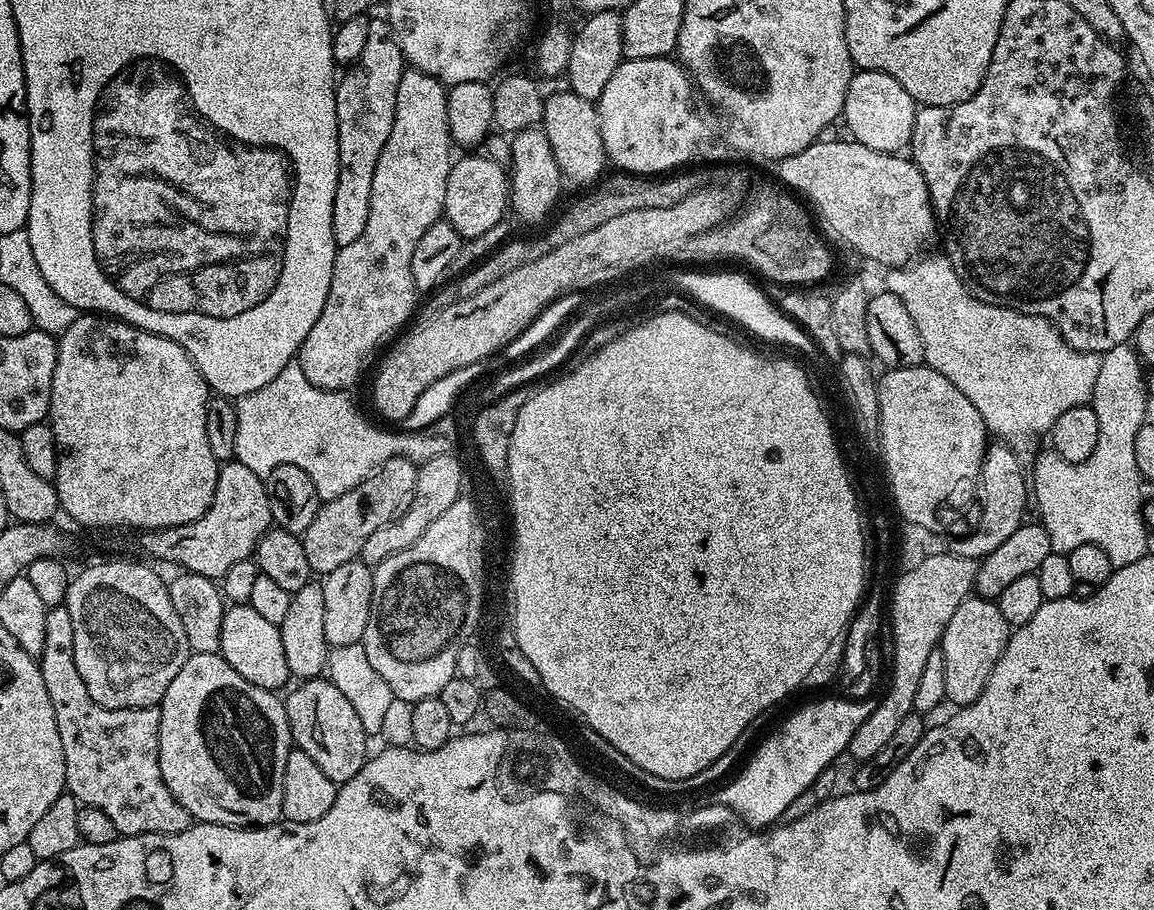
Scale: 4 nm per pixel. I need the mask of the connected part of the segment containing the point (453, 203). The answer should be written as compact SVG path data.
M476 154L465 155L468 156L465 160L457 159L453 163L446 182L446 202L444 203L443 219L451 222L454 230L458 230L458 234L464 240L473 240L478 238L478 234L486 234L486 230L490 230L490 226L494 226L494 222L505 219L510 208L510 176L505 165L496 158L487 160L484 156L472 155Z

